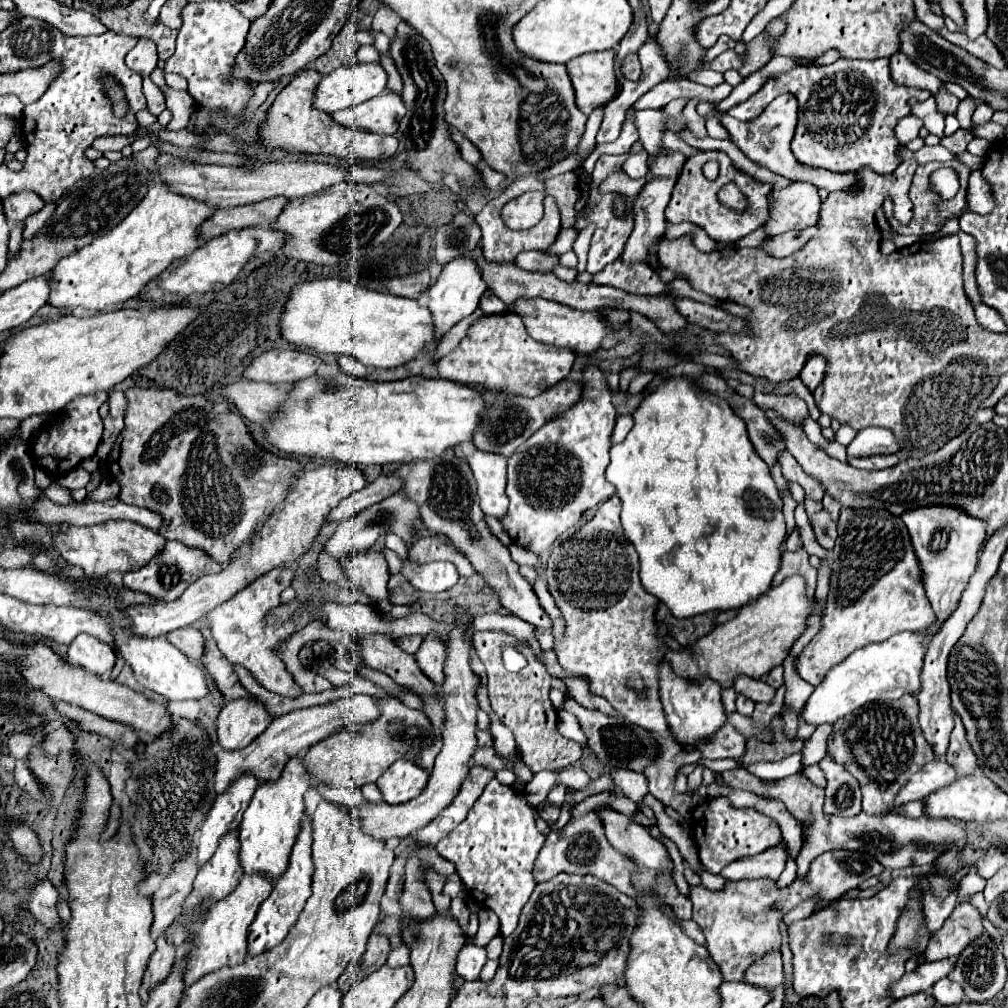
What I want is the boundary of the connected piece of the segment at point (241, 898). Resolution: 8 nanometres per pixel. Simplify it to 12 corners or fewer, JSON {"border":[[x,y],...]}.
{"border":[[243,876],[197,928],[185,986],[247,956],[247,932],[271,894]]}

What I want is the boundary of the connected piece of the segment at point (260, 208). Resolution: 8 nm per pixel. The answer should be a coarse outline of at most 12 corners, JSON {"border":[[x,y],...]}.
{"border":[[285,196],[219,208],[203,226],[209,240],[233,228],[267,226],[287,206]]}

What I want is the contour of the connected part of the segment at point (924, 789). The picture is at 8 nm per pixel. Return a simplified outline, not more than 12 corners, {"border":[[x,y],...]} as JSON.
{"border":[[943,758],[925,764],[899,792],[895,804],[923,800],[957,780]]}

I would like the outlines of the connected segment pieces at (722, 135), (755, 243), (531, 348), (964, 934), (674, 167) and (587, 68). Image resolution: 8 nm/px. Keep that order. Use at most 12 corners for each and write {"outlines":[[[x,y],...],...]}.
{"outlines":[[[707,118],[705,126],[711,138],[729,140],[729,132],[719,118]],[[761,227],[736,243],[739,248],[758,248],[767,239]],[[519,314],[475,320],[435,362],[443,378],[535,398],[575,354]],[[959,904],[933,934],[925,958],[957,958],[983,934],[983,916]],[[671,152],[649,164],[655,176],[679,174],[687,158]],[[615,52],[567,62],[581,112],[617,96]]]}

